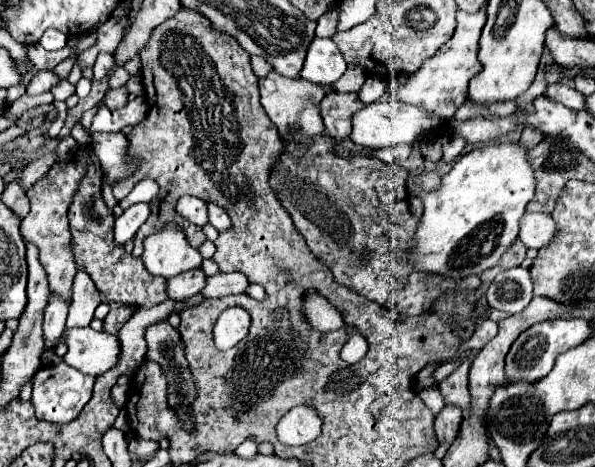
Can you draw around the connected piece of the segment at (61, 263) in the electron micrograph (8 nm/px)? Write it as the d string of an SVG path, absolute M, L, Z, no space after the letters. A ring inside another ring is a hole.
M82 152L72 154L72 158L68 158L66 162L56 162L52 166L50 174L46 174L46 178L42 178L42 182L36 182L26 192L32 206L30 206L30 212L22 220L22 226L20 226L24 240L34 244L40 250L40 262L48 274L50 290L64 294L68 300L72 296L74 274L78 272L76 262L74 262L74 250L70 244L68 208L70 208L70 202L72 202L74 194L78 192L78 186L80 186L84 176L86 176L86 160L82 158Z

